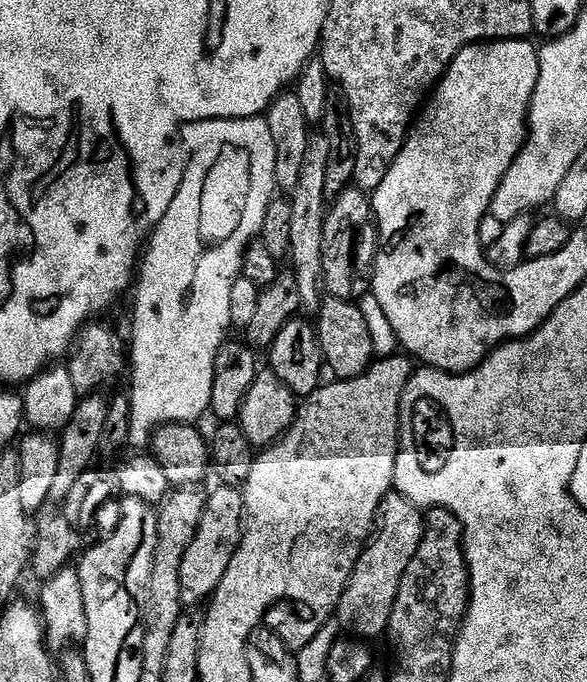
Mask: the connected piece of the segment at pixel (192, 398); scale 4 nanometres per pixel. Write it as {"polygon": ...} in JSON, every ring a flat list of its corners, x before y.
{"polygon":[[251,116,245,120,197,120,194,124,185,124,182,129,182,144,186,149,186,167,183,169,182,186,170,202,170,210,158,222,146,244,142,263,138,268,138,287,136,305,132,308,132,352,130,348,130,376,132,372,132,392,130,391,130,434,128,444,136,450,144,450,152,443,152,437,157,428,164,424,191,424,199,421,199,416,210,409,210,390,214,386,216,373,216,355,226,342,224,336,232,328,230,318,230,290,234,290,234,282,241,279,244,271,244,252,249,244,261,235,263,219,267,208,272,204,277,191,274,170,274,138,270,134,270,126,264,116]]}

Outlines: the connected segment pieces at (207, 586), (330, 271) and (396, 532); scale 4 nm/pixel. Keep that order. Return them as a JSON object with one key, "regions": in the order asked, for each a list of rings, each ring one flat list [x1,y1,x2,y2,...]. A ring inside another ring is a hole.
{"regions":[[[216,486,212,496,210,492,207,497,202,522,198,526,198,534,194,534,194,542,190,542,190,550,186,550,186,558,182,558,182,571,178,573,185,609,192,610,195,604,203,605,211,601,212,595,218,590,218,582,222,582,230,566,230,558,234,558,238,550,243,533,243,491,240,488]],[[349,186,331,201,322,230,322,284,327,295,333,300,353,302,369,295,377,251,378,229,376,212,372,209,372,196,361,188]],[[390,494,380,503,378,527,358,558,334,613,345,633,353,632,353,637,364,642,371,642,375,636,383,637,387,633,390,614,398,598,398,586,402,586,402,574,406,574,406,566,414,562,414,554,418,554,423,537,422,512,411,500,400,494]]]}

